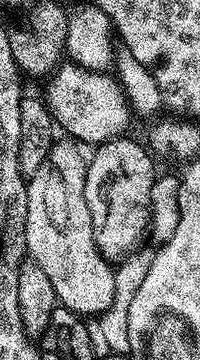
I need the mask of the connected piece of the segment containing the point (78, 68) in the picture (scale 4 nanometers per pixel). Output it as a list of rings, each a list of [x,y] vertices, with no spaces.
[[[63,61],[50,73],[46,82],[45,102],[50,111],[71,111],[69,135],[72,140],[83,145],[98,145],[126,132],[123,130],[127,127],[127,115],[129,116],[128,101],[114,74],[90,71],[77,62]]]

